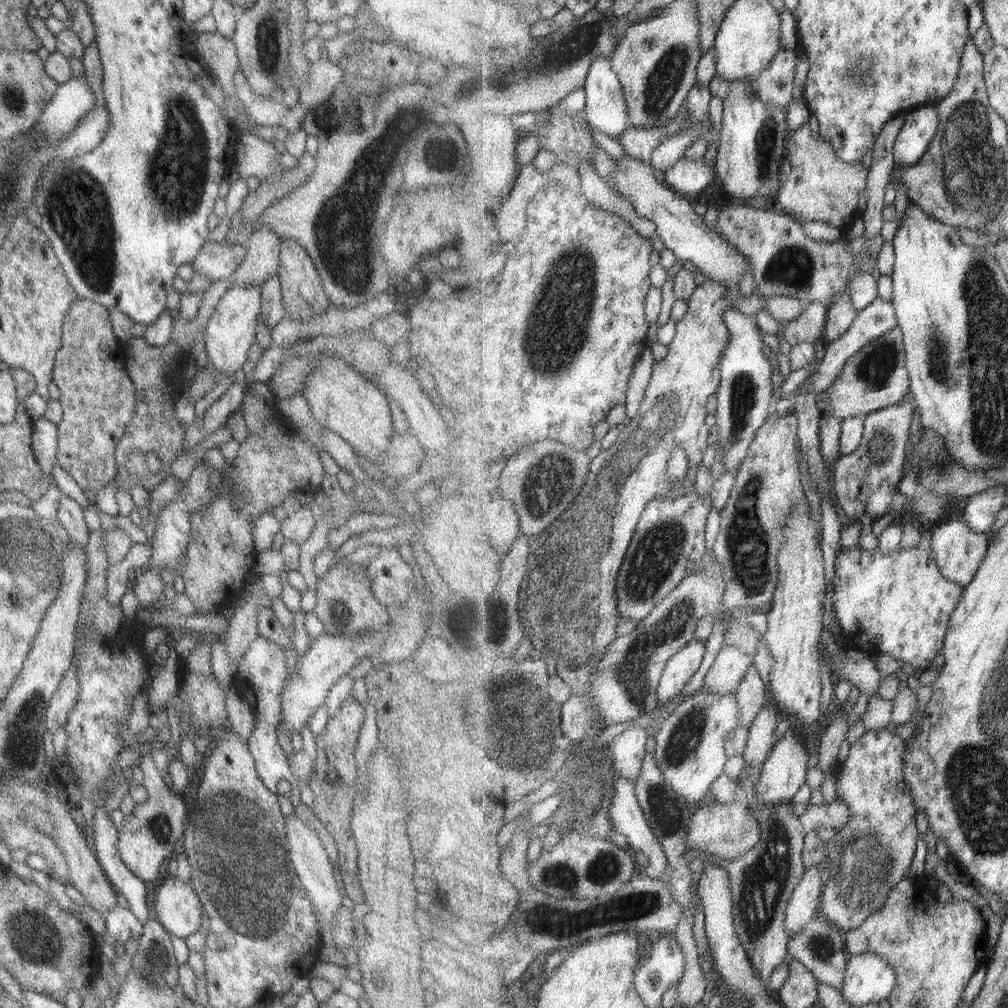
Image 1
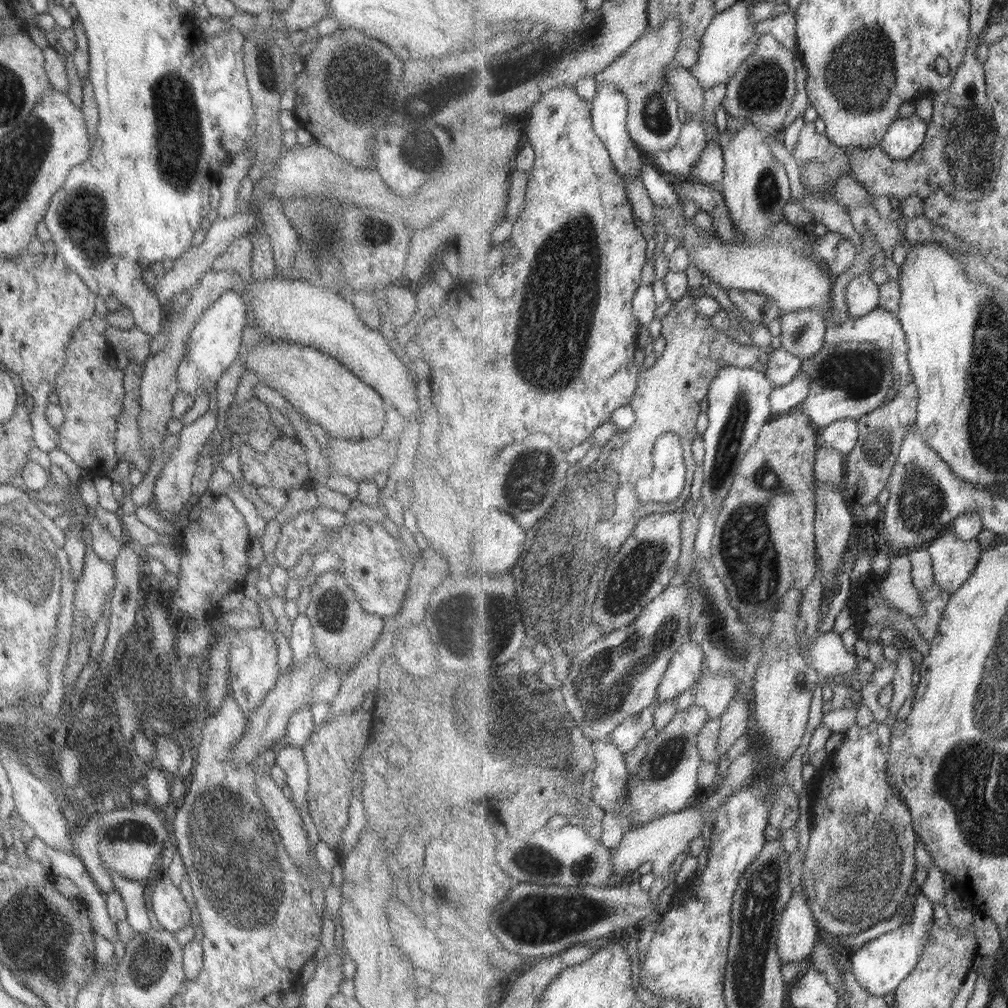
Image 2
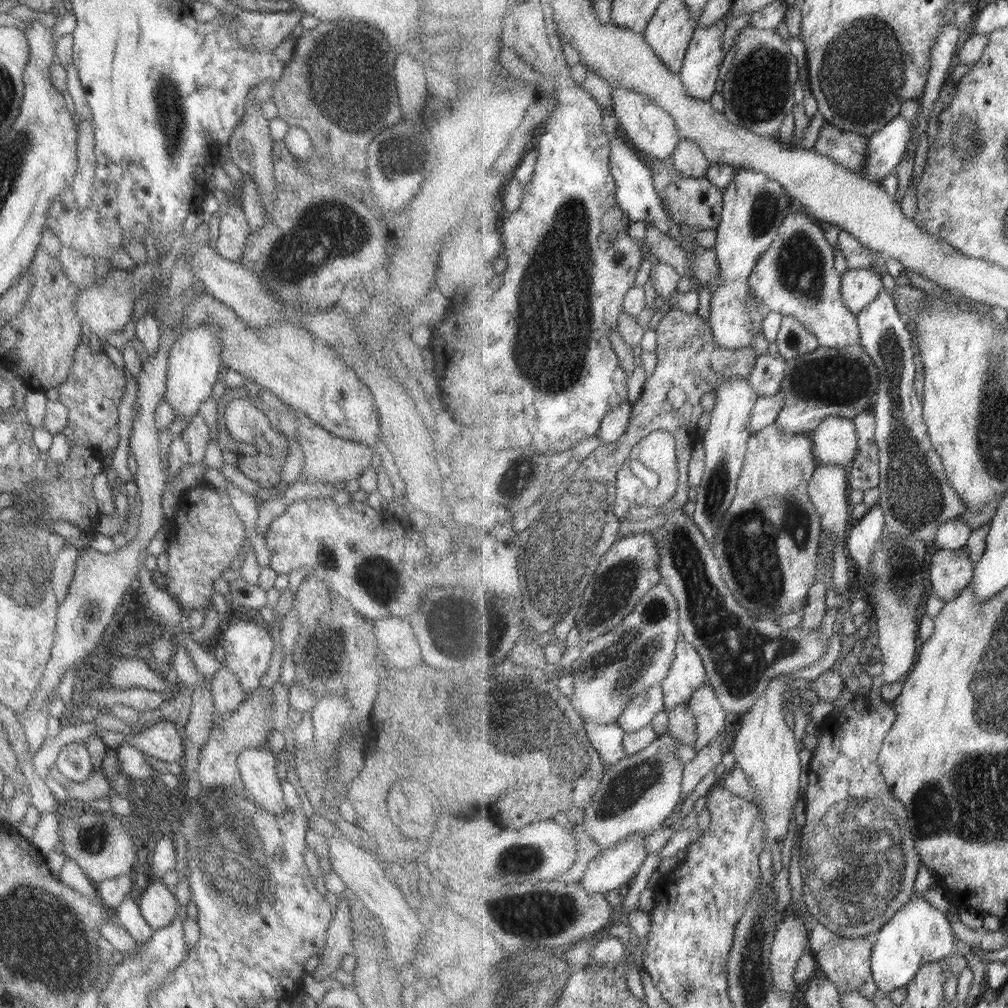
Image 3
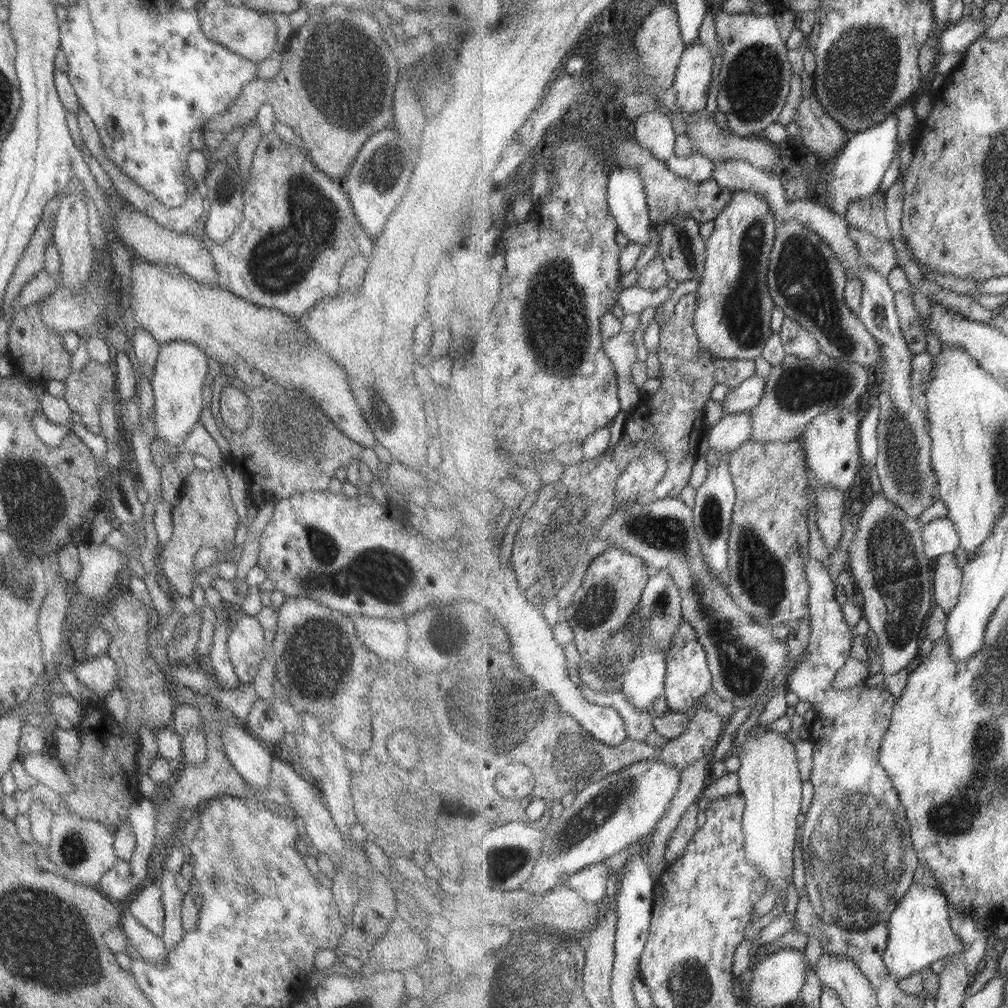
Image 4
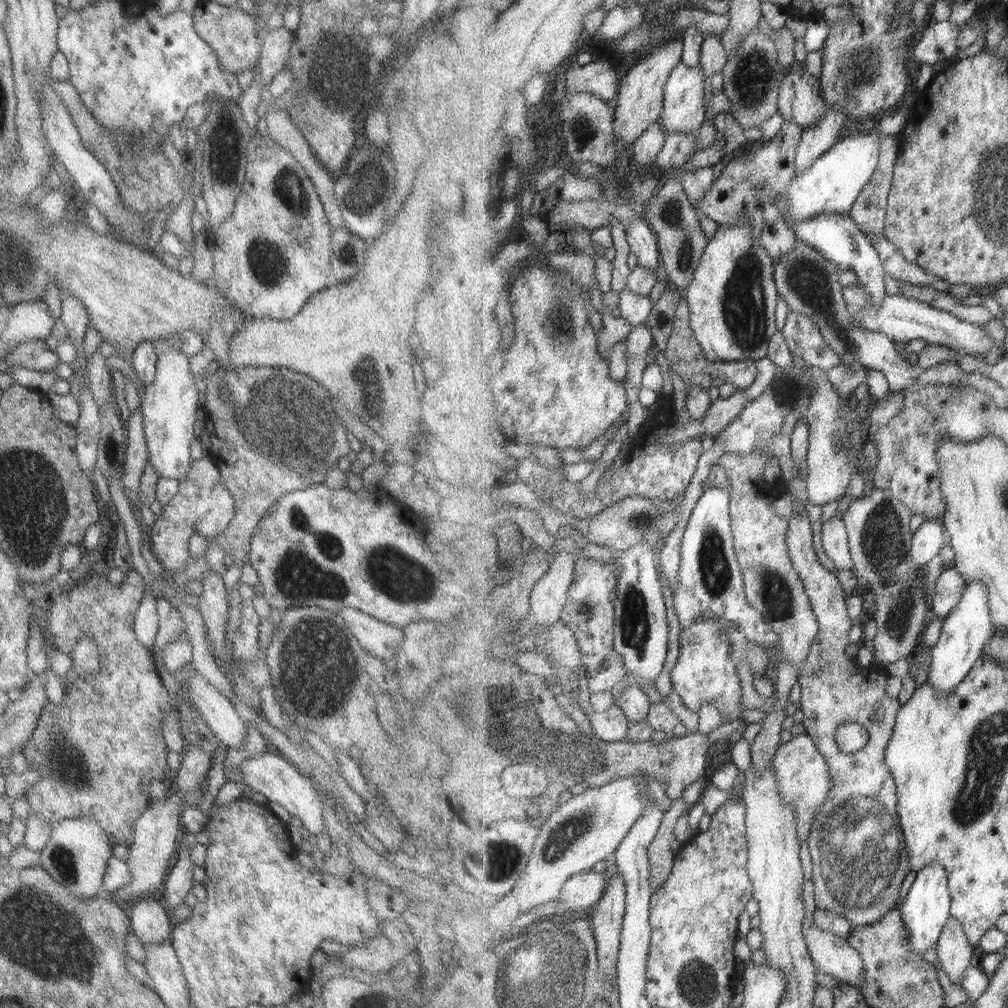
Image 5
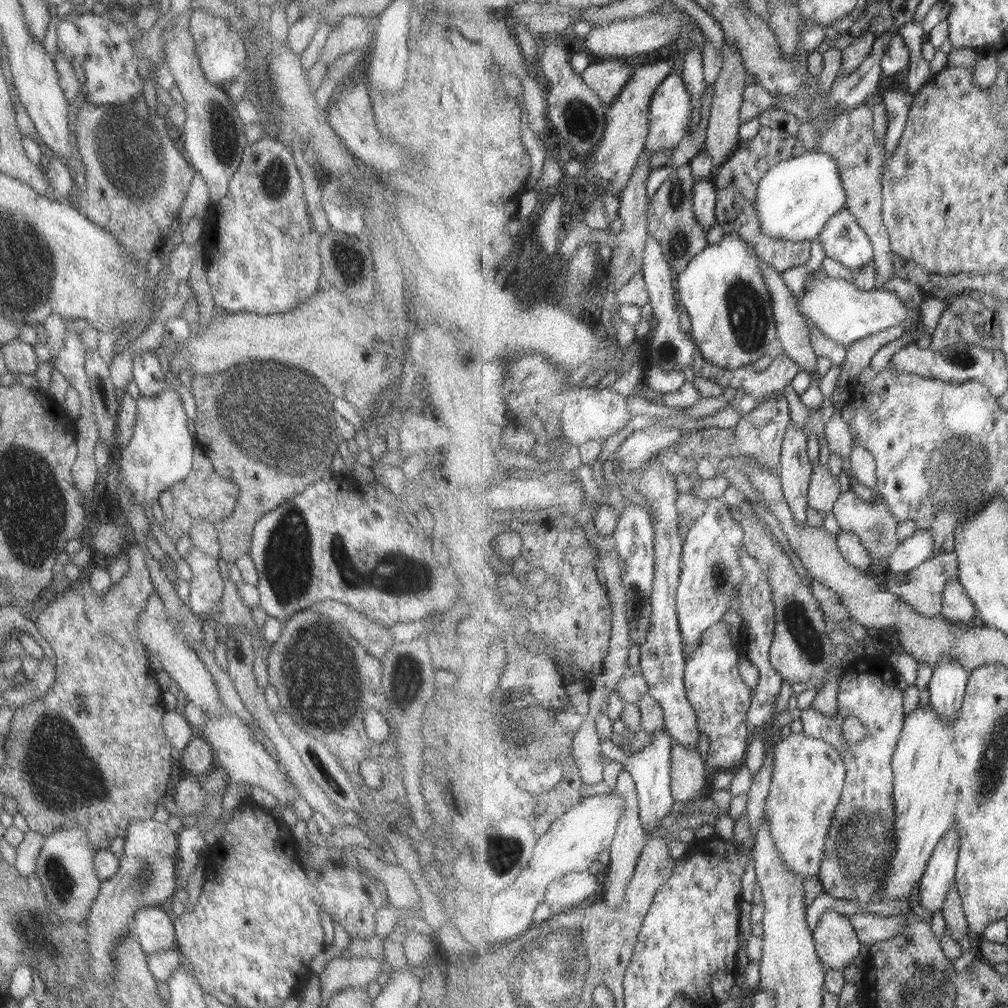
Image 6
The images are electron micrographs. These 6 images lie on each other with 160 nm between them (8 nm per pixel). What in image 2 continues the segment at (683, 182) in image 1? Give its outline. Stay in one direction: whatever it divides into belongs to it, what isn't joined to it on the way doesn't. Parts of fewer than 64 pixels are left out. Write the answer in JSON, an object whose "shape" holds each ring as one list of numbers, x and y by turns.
{"shape":[[709,142,687,177,699,183,711,185,723,178,724,168,724,148]]}

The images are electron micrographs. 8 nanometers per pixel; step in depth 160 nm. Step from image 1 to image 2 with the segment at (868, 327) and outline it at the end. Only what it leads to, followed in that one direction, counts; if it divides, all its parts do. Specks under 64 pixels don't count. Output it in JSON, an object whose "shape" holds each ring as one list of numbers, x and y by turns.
{"shape":[[798,375,787,386,776,386,771,395,773,407,773,416,771,418,776,418,789,412,792,408,801,406,806,401,810,388,810,378,805,375]]}

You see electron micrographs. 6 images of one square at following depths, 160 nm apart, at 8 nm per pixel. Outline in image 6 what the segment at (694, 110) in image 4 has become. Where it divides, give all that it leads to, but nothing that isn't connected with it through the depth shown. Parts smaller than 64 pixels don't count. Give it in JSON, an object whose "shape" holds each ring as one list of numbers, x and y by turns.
{"shape":[[674,72,667,77,665,81,653,95,651,99,651,127,649,127,649,137,647,137,646,149,651,152,666,151,667,149,675,149,677,144,687,136,691,119,694,115,694,105,691,104,691,92,685,85,682,74]]}

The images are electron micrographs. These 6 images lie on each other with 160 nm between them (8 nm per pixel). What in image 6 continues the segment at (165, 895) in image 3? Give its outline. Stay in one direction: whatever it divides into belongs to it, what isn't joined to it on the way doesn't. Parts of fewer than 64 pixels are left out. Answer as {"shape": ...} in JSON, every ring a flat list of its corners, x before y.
{"shape":[[160,906,139,909,129,930,146,956,175,946,172,921]]}

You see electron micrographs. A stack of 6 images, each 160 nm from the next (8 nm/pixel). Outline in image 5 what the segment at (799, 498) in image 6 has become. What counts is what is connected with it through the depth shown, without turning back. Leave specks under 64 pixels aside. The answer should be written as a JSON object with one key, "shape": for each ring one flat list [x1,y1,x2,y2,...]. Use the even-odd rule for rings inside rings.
{"shape":[[807,512,789,520,787,546,790,549,791,561,794,562,794,568,798,570,806,585,807,595,811,598,815,617,819,621,817,639,814,640,810,655,798,676,802,690,800,710,804,713,802,724,805,733,813,737,820,753,827,759,832,784,824,805,813,817,815,824,809,840,813,856,812,868,815,868,811,878,815,886,815,908,844,916,853,926,872,925,883,919,889,911,899,908,897,905,901,894,899,890,912,871,911,851,908,850,907,841,904,839,903,824,900,824,899,785,886,763,886,748,894,735,902,702,898,698,891,698,885,692,889,674,885,674,885,684,861,684,863,678,855,676,859,672,851,672,857,670,859,664,849,655,849,648,852,647,851,626,854,622,851,622,849,616,845,590,841,588,839,578,819,562,819,556,813,548,813,528],[846,722,858,722,869,731,870,736,867,746,851,755,839,748,836,739,838,728]]}

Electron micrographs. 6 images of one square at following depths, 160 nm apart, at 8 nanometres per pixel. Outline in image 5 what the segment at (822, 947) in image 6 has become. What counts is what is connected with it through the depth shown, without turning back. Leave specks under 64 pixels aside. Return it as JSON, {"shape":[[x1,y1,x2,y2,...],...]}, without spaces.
{"shape":[[811,879,803,884,803,904,805,904,805,916,803,916,803,932,806,937,806,943,809,945,811,958,818,967,818,971,824,974,830,974,839,984,857,986,863,989,864,980,866,980,866,967,861,953,855,950,847,938,841,938,834,932,825,932,821,930,813,919,815,908,815,886]]}

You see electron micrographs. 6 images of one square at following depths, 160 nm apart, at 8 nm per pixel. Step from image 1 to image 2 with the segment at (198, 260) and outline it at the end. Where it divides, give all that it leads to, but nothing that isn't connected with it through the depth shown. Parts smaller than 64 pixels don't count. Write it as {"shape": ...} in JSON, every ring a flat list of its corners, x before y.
{"shape":[[240,236,230,242,230,245,222,252,210,266,211,271,236,272,242,280,249,278,251,274,250,256,252,255,252,241,249,236]]}

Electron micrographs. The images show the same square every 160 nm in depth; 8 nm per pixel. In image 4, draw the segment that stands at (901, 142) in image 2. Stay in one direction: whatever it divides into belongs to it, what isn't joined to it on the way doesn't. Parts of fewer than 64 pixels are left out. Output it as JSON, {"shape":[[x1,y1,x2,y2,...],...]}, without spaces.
{"shape":[[896,114,871,129,851,134,844,151,833,161,826,162,826,178,823,178,817,202,844,216,855,200,874,196,895,160,899,142,899,118]]}

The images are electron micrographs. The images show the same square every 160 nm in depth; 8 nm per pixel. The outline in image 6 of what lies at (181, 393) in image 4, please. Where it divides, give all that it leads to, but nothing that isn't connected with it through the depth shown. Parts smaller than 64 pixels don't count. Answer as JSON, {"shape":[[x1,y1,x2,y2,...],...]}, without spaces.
{"shape":[[164,378,164,385,155,396,136,399,136,417,129,442,120,448,119,471,117,480,132,494,132,497,143,507,157,500,168,486,183,480,192,467,192,450,194,449,194,437,187,431,187,417,177,391]]}

